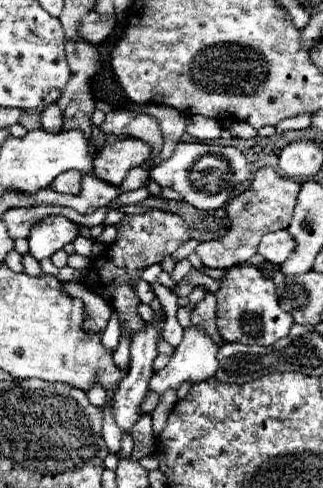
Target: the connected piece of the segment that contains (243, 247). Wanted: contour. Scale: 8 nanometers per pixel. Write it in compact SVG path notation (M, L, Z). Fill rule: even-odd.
M262 166L254 174L254 180L252 180L250 188L246 192L238 194L236 198L232 198L224 206L224 210L230 218L228 232L224 236L216 238L216 240L208 240L208 242L198 244L196 254L202 258L202 264L208 266L208 268L230 268L234 264L248 262L256 254L260 238L266 232L276 232L276 230L288 228L300 188L302 188L300 182L296 182L292 178L286 178L286 176L280 176L270 166Z

